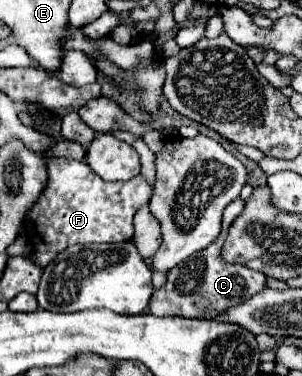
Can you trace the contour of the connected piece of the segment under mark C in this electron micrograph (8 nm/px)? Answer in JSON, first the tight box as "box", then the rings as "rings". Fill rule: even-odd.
{"box":[149,198,267,318],"rings":[[[237,198],[233,204],[225,208],[223,214],[223,228],[219,238],[209,244],[209,248],[189,256],[185,262],[181,262],[177,268],[171,268],[167,272],[167,282],[153,292],[151,302],[149,302],[149,314],[153,316],[183,316],[183,318],[215,318],[219,316],[225,308],[231,308],[235,304],[243,304],[257,292],[263,292],[267,276],[257,270],[249,270],[239,264],[225,264],[219,260],[219,250],[229,234],[229,228],[233,220],[243,212],[243,200]],[[201,256],[203,256],[203,274],[201,274]],[[203,280],[203,284],[201,284]]]}

